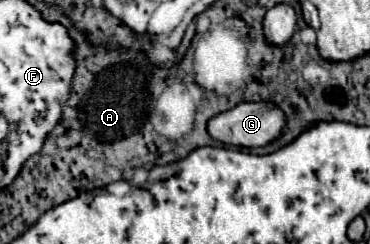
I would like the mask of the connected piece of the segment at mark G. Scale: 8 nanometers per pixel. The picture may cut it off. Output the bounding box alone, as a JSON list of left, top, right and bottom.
[207,102,285,148]

